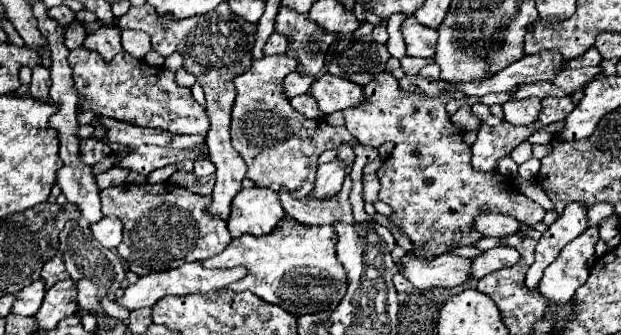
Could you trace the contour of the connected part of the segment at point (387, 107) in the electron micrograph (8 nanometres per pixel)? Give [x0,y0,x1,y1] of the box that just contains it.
[343,71,545,259]

